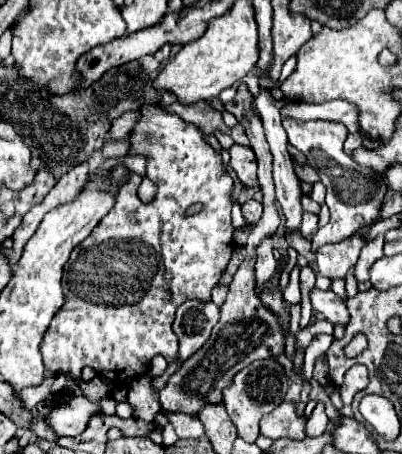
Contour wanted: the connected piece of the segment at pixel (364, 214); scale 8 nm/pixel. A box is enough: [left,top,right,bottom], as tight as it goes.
[282,118,386,250]

